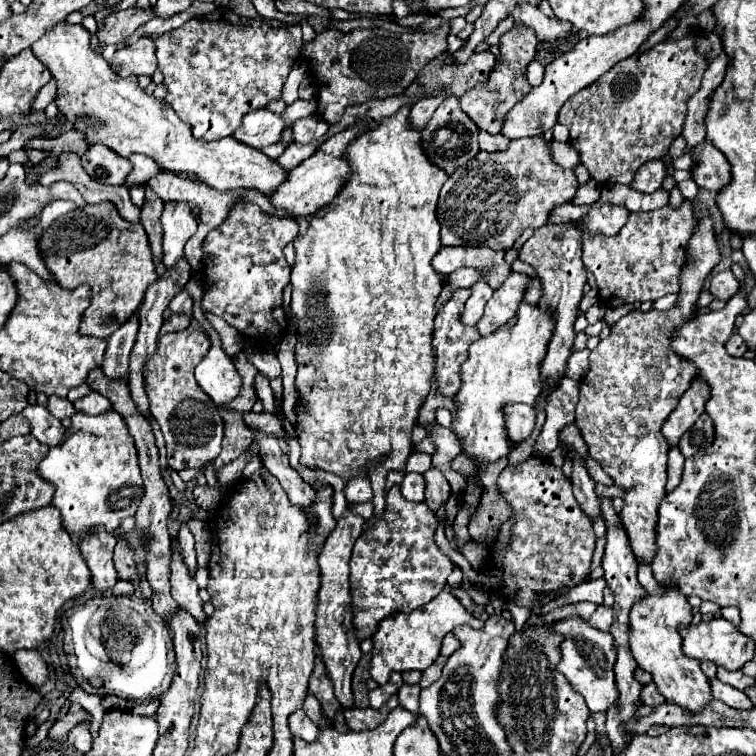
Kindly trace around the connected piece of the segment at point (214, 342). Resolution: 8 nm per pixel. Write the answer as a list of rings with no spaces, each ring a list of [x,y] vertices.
[[[194,308],[194,316],[211,341],[210,352],[196,366],[196,380],[216,404],[232,402],[240,394],[240,374],[232,358],[226,356],[226,352],[220,348],[218,333],[204,318],[200,308]]]

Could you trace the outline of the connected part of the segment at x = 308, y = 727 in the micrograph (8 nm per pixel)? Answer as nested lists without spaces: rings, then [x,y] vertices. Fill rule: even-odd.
[[[302,710],[294,712],[294,714],[290,716],[288,724],[290,724],[292,736],[300,736],[300,738],[306,740],[306,742],[314,742],[314,740],[318,738],[318,734],[320,734],[320,728],[318,728]]]

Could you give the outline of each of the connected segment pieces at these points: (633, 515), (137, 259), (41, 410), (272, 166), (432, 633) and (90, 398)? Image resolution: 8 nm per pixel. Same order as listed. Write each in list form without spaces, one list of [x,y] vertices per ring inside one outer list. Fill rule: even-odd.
[[[706,214],[698,216],[698,226],[696,226],[696,236],[690,240],[690,260],[682,268],[680,276],[680,292],[678,292],[678,308],[660,312],[660,310],[632,310],[626,316],[622,316],[614,326],[608,338],[604,338],[590,354],[590,370],[582,378],[580,386],[580,402],[576,404],[576,424],[582,432],[584,442],[590,448],[590,456],[600,462],[604,472],[614,478],[616,486],[622,486],[628,490],[624,496],[624,508],[620,512],[624,528],[630,538],[630,546],[638,558],[640,564],[650,564],[654,554],[656,554],[656,512],[660,502],[666,496],[666,454],[668,454],[668,444],[660,436],[660,426],[664,420],[670,416],[670,412],[678,406],[682,394],[690,388],[692,378],[694,378],[694,368],[686,360],[676,358],[672,352],[672,346],[668,344],[668,332],[680,322],[688,320],[692,312],[696,312],[694,304],[698,300],[704,278],[710,274],[712,266],[720,262],[720,252],[714,240],[712,232],[712,222]]]
[[[100,202],[82,210],[78,208],[72,216],[64,218],[62,224],[64,226],[52,226],[44,232],[42,256],[60,286],[76,288],[88,284],[92,288],[92,302],[84,312],[82,332],[108,338],[138,312],[144,292],[158,280],[148,236],[142,224],[126,222],[110,202]]]
[[[28,404],[28,406],[22,410],[22,416],[30,422],[34,436],[36,436],[42,444],[56,446],[56,444],[62,442],[62,436],[64,436],[66,430],[64,430],[64,426],[60,424],[60,420],[54,418],[44,406],[40,406],[40,404]]]
[[[56,24],[56,28],[32,44],[32,52],[42,64],[46,64],[58,84],[58,110],[76,130],[86,132],[88,144],[104,144],[124,158],[134,152],[146,154],[164,170],[178,176],[196,174],[204,184],[222,192],[258,190],[264,196],[272,196],[278,186],[286,182],[286,168],[264,152],[240,144],[232,136],[216,142],[194,138],[192,128],[184,124],[168,104],[148,96],[138,86],[136,76],[120,78],[102,56],[92,52],[90,32],[84,26]]]
[[[440,592],[434,600],[430,600],[426,606],[412,610],[410,614],[398,612],[384,620],[380,620],[378,630],[372,636],[374,648],[372,648],[372,662],[370,662],[370,674],[378,684],[388,682],[390,674],[404,672],[404,670],[426,670],[440,652],[442,638],[454,628],[454,626],[468,625],[478,626],[478,620],[466,612],[466,608],[460,604],[460,600],[450,592]]]
[[[92,392],[92,394],[88,394],[88,396],[80,398],[80,400],[76,400],[74,406],[76,406],[76,410],[86,412],[86,414],[90,414],[90,416],[96,416],[96,414],[100,414],[100,412],[112,410],[112,402],[108,402],[108,400],[106,400],[102,394],[98,394],[98,392]]]

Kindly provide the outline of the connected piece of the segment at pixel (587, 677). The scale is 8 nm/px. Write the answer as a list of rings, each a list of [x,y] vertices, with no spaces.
[[[570,616],[564,620],[556,620],[550,624],[552,632],[562,634],[564,640],[560,644],[560,662],[558,672],[562,672],[572,688],[580,692],[590,708],[590,712],[606,712],[616,702],[616,684],[614,684],[614,662],[616,662],[616,648],[614,638],[610,632],[598,630],[590,626],[582,616]]]

